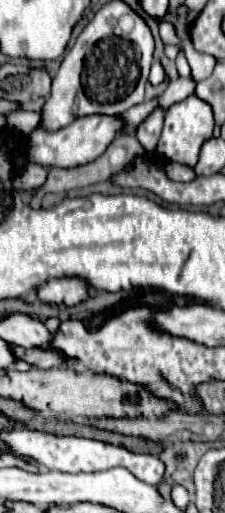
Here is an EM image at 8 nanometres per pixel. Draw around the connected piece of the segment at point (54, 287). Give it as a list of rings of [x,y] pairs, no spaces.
[[[64,276],[64,278],[54,278],[48,280],[40,290],[38,290],[38,298],[42,302],[50,302],[50,304],[64,304],[64,306],[76,306],[82,304],[84,300],[88,300],[90,294],[90,286],[84,278],[78,276]]]

